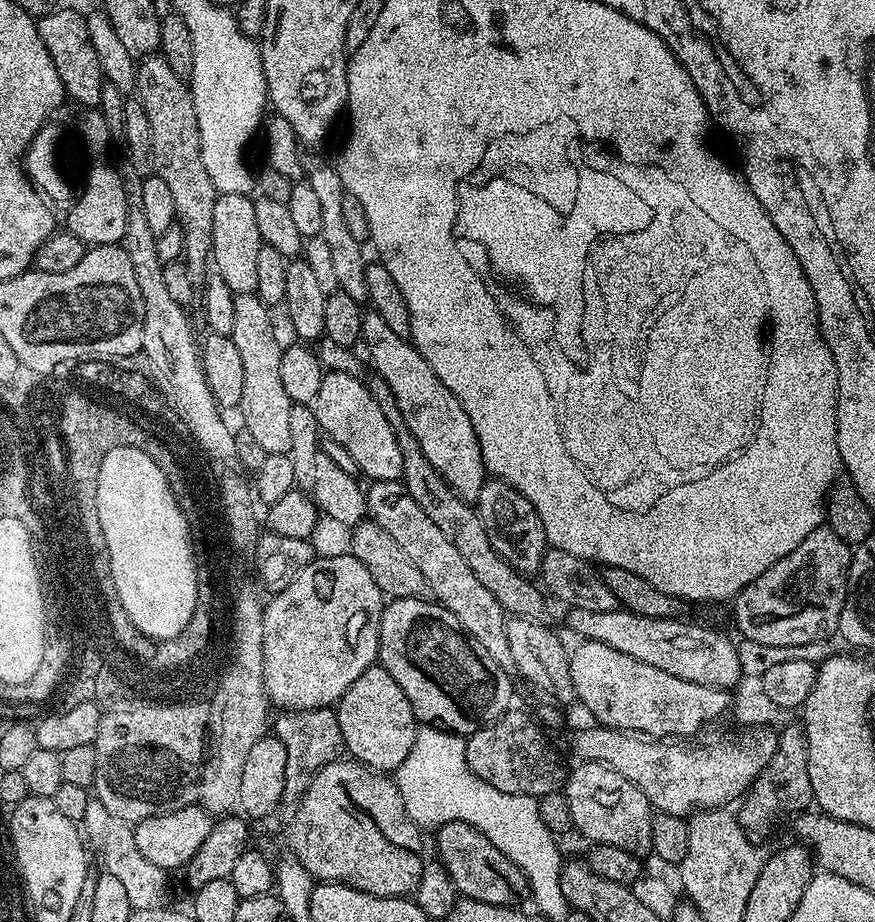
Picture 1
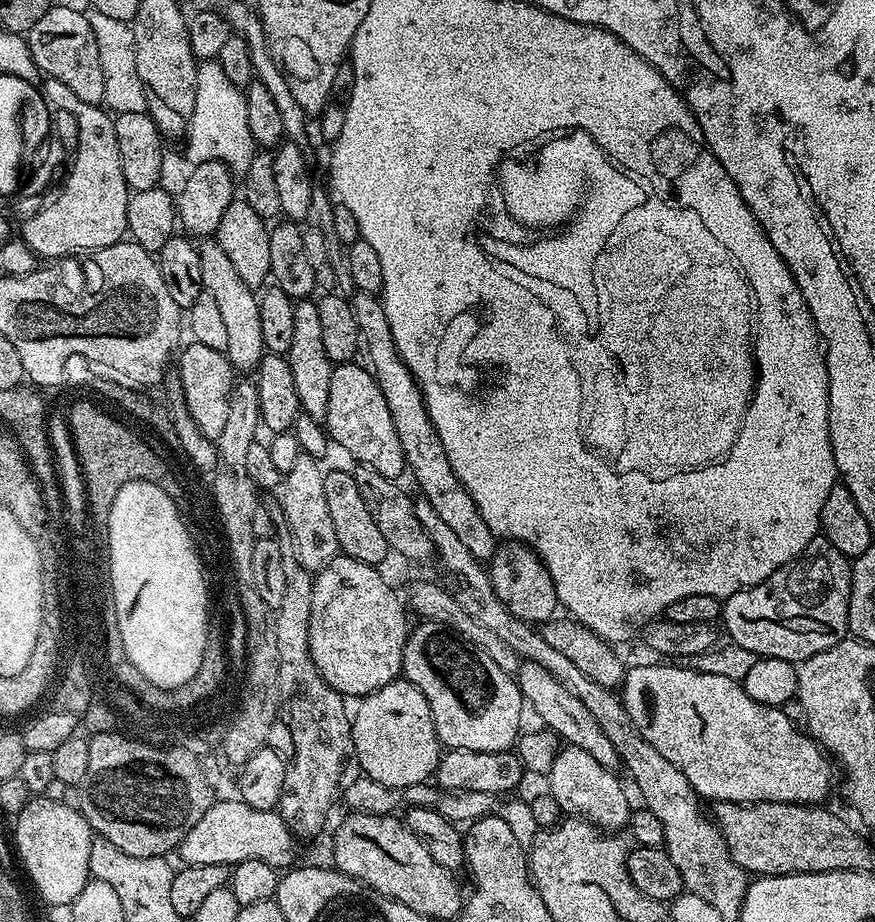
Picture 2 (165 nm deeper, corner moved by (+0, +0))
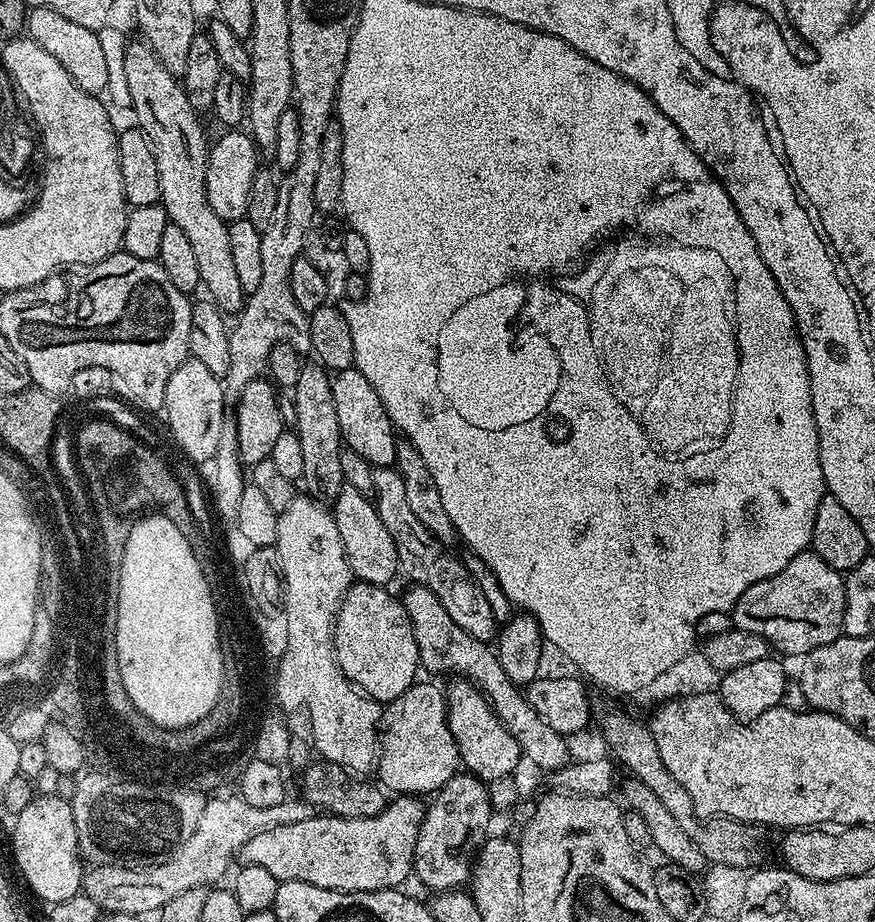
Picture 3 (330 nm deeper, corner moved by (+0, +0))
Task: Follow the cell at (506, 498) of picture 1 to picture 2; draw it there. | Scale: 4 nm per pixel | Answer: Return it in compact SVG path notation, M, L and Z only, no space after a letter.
M519 540L501 543L492 555L487 570L494 586L494 594L498 594L502 606L506 606L514 618L525 620L533 626L543 626L557 615L558 601L554 582L536 551L527 544L522 544Z

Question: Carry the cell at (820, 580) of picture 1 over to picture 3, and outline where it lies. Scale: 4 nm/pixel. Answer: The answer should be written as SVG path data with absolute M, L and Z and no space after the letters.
M811 550L799 552L785 568L778 570L762 582L754 582L747 588L730 609L733 625L750 634L761 635L773 649L785 652L788 656L803 658L818 646L834 642L844 630L844 576L835 572L818 554Z

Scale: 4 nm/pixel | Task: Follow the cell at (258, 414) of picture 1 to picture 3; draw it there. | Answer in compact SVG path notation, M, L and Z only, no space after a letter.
M136 38L125 46L126 79L132 99L131 111L136 111L135 123L150 142L154 150L154 162L158 162L158 186L160 187L160 203L164 205L171 224L179 226L190 241L194 250L194 259L198 262L198 274L207 299L211 300L225 314L239 313L244 307L246 293L242 290L242 282L238 282L238 274L234 267L234 257L230 251L230 234L228 224L214 214L210 202L206 198L206 166L208 165L209 137L204 137L204 128L200 125L198 110L190 106L190 98L186 94L183 83L173 76L166 66L162 66L154 50L143 39Z

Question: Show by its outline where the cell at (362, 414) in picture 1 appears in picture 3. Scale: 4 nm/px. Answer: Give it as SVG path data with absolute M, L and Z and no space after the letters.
M355 366L335 373L331 381L334 410L338 410L341 441L373 468L393 467L397 463L395 460L398 433L386 414L386 406L382 406L382 398L378 398L378 390L374 390L374 386L366 382L366 374L362 374Z

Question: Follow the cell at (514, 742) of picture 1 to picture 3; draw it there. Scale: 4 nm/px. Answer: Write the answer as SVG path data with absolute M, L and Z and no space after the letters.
M458 774L454 778L450 778L450 782L446 782L446 786L442 786L439 792L435 793L431 797L430 803L424 809L424 821L422 826L418 830L418 842L414 846L414 858L412 859L412 866L414 869L415 879L420 879L422 883L428 888L433 888L433 893L439 894L442 892L451 892L453 890L460 890L465 887L471 881L472 878L472 866L476 858L477 849L484 843L486 839L486 833L489 831L488 819L494 816L494 809L492 807L491 798L488 797L489 785L485 781L480 780L478 777L471 774Z

